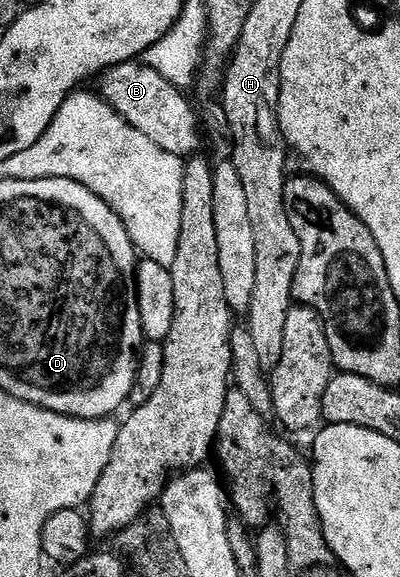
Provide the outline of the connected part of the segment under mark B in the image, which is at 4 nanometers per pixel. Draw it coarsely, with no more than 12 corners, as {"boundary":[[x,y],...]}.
{"boundary":[[138,61],[111,67],[100,94],[164,153],[199,150],[183,88]]}

